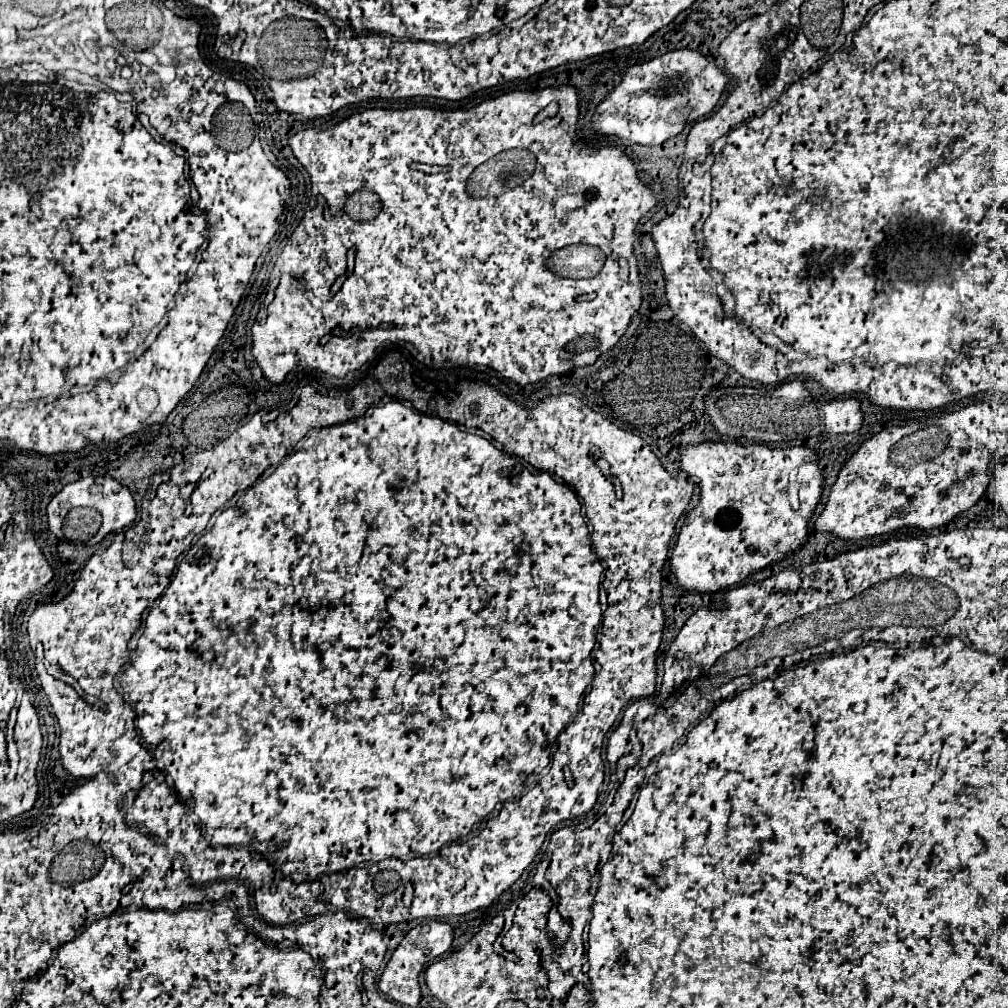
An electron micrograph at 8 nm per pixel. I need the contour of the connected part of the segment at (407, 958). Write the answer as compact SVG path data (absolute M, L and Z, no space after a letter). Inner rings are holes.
M428 921L426 925L418 925L414 927L398 945L398 949L392 953L392 959L388 961L382 977L380 977L380 989L394 1001L416 1007L420 1003L420 985L418 985L418 977L420 971L424 969L424 965L430 965L434 959L438 959L442 953L446 953L450 949L454 941L454 933L452 927L448 923L442 921Z

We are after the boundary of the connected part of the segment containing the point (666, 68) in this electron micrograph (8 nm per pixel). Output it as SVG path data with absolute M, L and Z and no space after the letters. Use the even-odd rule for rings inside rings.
M670 51L630 67L622 83L598 105L592 125L596 125L598 133L616 135L638 145L662 145L686 125L712 113L728 83L730 79L718 65L698 51Z

